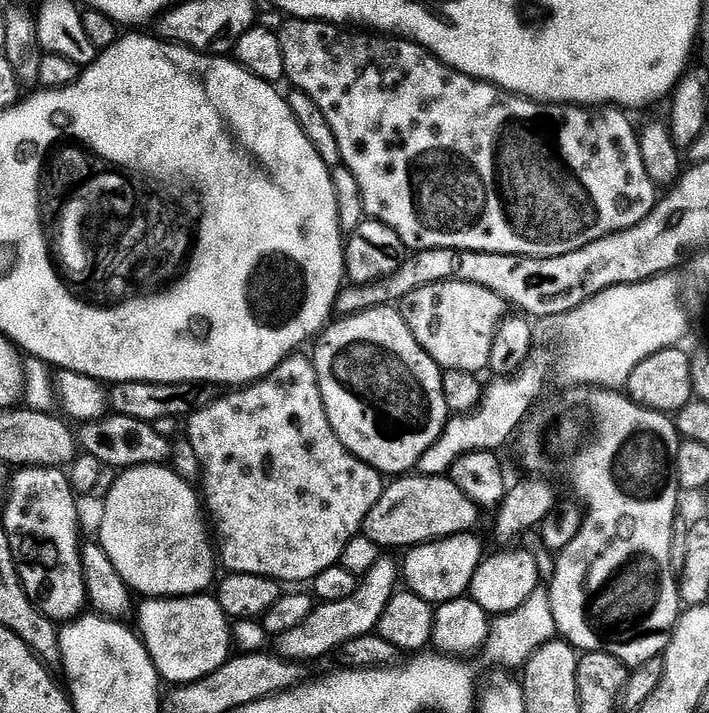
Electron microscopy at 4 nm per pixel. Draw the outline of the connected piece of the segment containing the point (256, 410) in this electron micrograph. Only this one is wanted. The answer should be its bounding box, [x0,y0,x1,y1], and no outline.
[186,354,386,585]

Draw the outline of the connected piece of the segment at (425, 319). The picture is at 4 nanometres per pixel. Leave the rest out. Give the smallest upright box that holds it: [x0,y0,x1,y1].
[402,280,506,373]

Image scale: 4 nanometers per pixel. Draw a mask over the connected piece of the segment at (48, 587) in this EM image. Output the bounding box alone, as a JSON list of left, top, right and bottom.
[2,467,88,622]

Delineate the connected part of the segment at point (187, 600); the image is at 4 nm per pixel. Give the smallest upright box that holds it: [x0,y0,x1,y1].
[136,595,234,684]

